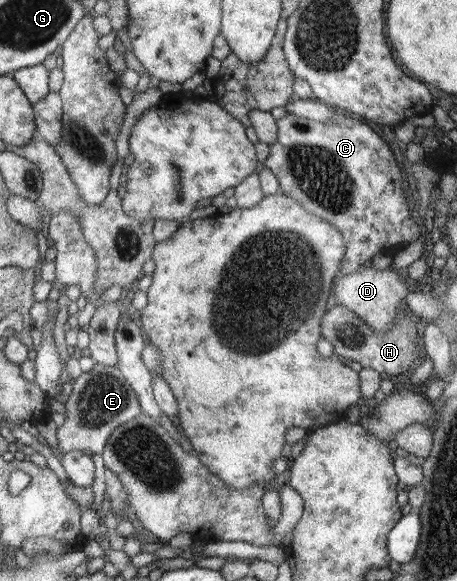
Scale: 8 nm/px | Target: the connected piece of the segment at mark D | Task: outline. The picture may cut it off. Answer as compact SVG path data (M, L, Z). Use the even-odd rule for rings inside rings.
M367 264L360 271L343 274L333 285L333 295L339 305L353 312L361 322L373 328L375 332L385 332L397 316L397 308L401 305L405 295L410 292L409 286L401 279L402 273L392 267L385 270L374 269Z

